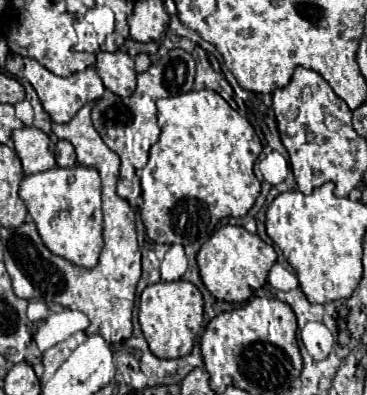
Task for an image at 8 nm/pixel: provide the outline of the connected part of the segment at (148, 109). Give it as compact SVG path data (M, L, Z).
M170 50L160 58L160 64L152 64L146 72L138 74L136 92L128 98L120 98L116 94L106 92L92 108L92 126L104 140L104 144L120 156L120 180L118 180L118 196L128 200L132 208L136 208L137 200L142 194L140 180L136 170L144 168L148 162L148 150L158 140L160 128L156 124L156 100L164 96L176 96L180 92L190 92L194 86L194 58L186 50Z

